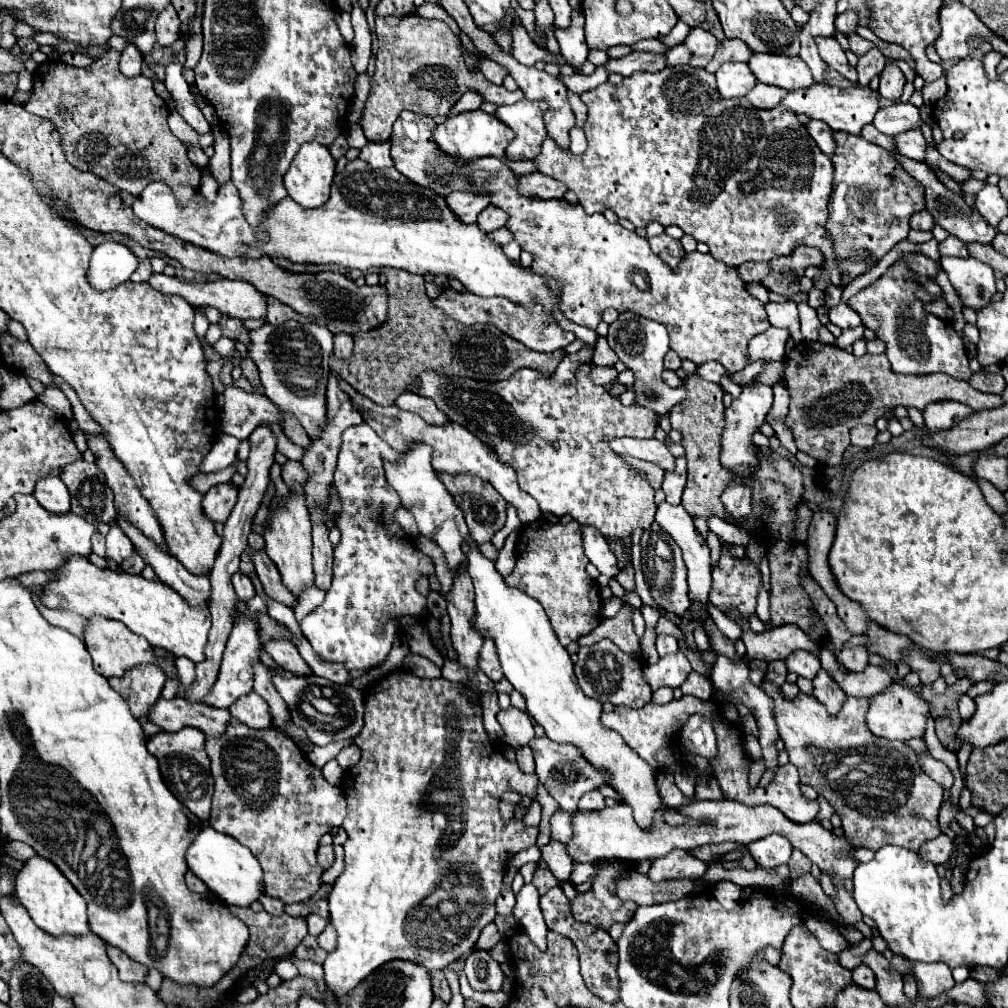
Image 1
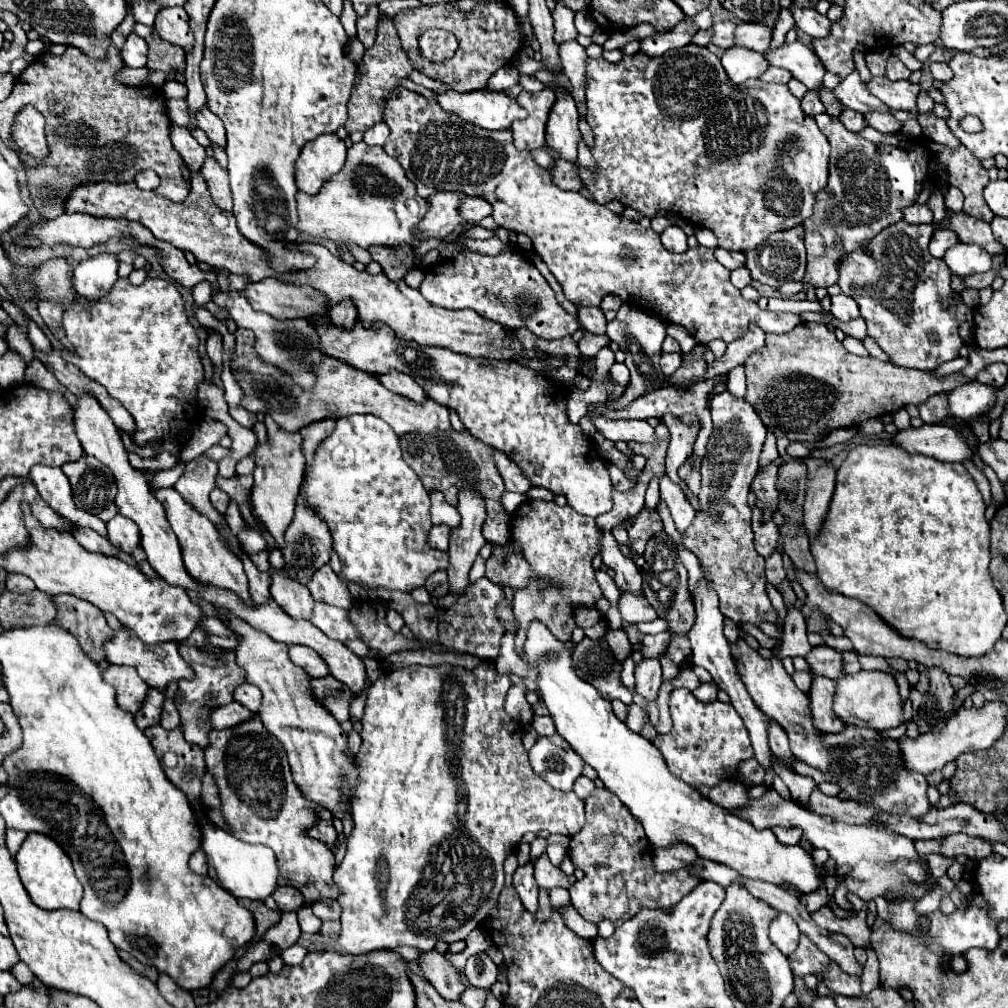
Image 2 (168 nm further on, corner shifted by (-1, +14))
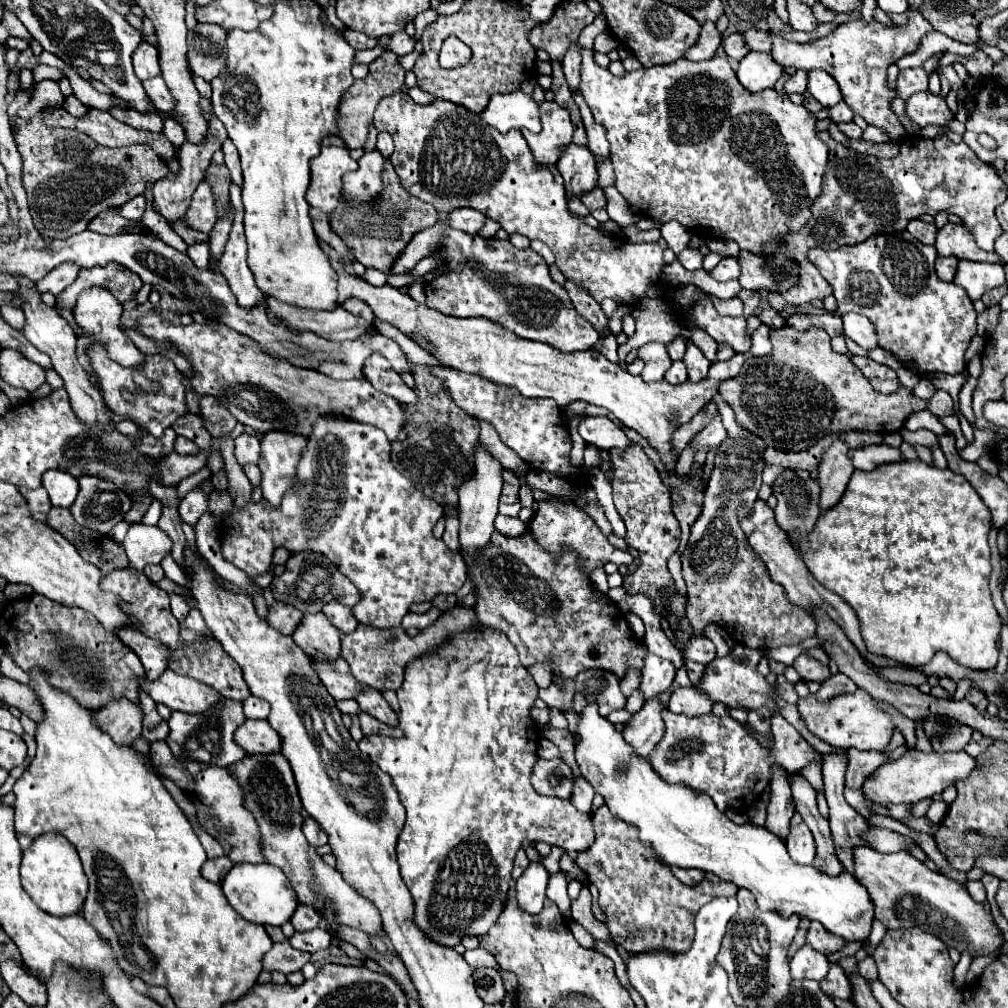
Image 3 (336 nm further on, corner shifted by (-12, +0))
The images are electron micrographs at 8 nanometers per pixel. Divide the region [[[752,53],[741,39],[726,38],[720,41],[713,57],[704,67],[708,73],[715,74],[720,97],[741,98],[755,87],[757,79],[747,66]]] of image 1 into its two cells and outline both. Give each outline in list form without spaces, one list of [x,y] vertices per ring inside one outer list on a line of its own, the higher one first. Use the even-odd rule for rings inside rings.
[[[728,39],[720,41],[713,57],[710,58],[709,63],[704,67],[708,73],[714,73],[721,67],[723,63],[727,62],[749,62],[750,55],[754,53],[746,43],[741,42],[741,39]]]
[[[747,62],[723,63],[715,72],[715,77],[718,93],[723,99],[744,97],[757,83]]]

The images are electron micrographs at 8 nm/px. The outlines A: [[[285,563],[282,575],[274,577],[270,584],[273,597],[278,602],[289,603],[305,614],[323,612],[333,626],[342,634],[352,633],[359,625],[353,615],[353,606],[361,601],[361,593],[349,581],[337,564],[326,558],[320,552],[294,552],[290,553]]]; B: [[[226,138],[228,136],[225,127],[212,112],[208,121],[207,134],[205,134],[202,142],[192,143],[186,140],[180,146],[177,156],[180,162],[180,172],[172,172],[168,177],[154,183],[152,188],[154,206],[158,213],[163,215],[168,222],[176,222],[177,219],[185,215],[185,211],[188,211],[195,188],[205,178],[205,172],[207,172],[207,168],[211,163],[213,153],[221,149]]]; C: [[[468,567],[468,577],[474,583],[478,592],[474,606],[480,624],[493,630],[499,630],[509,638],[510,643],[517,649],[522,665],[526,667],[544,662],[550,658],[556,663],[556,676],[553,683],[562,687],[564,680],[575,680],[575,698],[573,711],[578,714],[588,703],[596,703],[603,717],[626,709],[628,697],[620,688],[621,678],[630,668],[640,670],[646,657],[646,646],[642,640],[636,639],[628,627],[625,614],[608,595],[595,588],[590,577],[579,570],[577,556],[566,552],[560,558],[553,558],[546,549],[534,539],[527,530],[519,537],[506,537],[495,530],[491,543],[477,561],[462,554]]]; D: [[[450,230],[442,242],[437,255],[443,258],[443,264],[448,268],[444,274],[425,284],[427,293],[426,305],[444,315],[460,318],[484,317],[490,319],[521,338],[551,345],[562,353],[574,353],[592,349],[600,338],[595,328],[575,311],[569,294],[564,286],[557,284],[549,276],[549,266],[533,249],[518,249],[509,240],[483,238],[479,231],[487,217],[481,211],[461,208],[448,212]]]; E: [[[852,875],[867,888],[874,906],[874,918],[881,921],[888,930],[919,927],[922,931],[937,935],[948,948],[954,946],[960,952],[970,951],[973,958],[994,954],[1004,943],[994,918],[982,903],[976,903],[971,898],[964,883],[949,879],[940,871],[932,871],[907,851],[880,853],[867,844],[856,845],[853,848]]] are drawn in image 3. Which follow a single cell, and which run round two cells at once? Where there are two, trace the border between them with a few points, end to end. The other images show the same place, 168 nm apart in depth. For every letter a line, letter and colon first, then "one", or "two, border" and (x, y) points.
A: two, border (352, 607), (340, 601), (330, 601), (321, 609), (322, 611)
B: one
C: two, border (573, 678), (580, 671), (589, 667), (610, 670), (620, 678)
D: two, border (450, 228), (457, 228), (470, 234), (477, 234)
E: one

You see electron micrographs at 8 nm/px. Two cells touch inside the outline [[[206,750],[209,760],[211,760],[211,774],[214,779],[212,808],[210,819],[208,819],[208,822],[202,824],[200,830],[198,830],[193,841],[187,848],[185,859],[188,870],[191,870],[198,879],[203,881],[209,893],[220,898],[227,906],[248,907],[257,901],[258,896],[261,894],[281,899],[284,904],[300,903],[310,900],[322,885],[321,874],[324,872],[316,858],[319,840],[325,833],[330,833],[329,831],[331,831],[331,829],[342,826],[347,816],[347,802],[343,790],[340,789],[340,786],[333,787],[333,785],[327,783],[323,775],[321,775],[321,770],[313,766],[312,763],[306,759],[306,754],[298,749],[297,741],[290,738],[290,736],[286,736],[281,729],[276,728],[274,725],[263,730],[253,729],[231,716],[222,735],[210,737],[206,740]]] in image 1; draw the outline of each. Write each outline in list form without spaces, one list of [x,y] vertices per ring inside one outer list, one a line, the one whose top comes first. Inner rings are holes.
[[[231,716],[222,735],[210,737],[206,740],[206,750],[209,760],[211,760],[211,774],[214,779],[212,808],[208,824],[211,824],[213,829],[219,831],[219,833],[225,833],[225,835],[234,837],[255,855],[257,862],[261,864],[261,870],[263,870],[264,895],[281,899],[284,904],[300,903],[310,900],[322,885],[321,874],[324,872],[316,858],[319,840],[325,833],[330,833],[329,831],[331,831],[331,829],[342,826],[347,816],[347,802],[343,790],[340,789],[340,786],[333,787],[333,785],[327,783],[323,775],[321,775],[321,770],[313,766],[312,763],[306,759],[306,754],[298,749],[297,741],[290,738],[290,736],[286,736],[281,729],[276,728],[274,725],[263,730],[253,729]]]
[[[204,822],[189,844],[185,854],[188,870],[207,886],[227,906],[248,907],[264,894],[263,870],[251,850],[234,837],[219,833],[211,824]]]

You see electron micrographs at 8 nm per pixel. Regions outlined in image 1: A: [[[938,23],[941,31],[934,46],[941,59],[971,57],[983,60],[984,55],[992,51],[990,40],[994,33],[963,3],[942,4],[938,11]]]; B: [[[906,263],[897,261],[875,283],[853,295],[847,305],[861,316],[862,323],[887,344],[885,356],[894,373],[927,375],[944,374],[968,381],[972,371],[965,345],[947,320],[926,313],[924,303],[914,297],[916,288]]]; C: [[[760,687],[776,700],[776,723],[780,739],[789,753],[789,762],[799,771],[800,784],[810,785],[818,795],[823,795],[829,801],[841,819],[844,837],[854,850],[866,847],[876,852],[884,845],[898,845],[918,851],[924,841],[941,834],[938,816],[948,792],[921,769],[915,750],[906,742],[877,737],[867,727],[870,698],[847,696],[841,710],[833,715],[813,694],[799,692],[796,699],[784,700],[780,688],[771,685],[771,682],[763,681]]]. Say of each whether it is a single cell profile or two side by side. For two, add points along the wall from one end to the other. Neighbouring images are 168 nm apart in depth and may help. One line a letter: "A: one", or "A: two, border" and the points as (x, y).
A: one
B: one
C: one

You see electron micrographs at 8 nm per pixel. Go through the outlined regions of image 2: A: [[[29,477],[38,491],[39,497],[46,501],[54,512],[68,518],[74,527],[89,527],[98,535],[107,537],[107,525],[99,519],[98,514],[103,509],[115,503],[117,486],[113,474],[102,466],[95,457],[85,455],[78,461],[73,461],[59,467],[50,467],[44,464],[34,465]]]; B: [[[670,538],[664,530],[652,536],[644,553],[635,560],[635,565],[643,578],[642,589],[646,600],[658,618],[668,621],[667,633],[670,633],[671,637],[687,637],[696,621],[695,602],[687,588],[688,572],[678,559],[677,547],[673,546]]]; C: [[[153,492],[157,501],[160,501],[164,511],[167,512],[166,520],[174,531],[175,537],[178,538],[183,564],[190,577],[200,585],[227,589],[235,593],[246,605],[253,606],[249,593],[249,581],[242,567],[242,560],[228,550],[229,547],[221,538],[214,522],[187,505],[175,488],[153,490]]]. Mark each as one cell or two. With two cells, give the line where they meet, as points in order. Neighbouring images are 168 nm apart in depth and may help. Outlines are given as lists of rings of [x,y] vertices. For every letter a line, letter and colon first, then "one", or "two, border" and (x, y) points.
A: two, border (61, 467), (61, 471), (71, 488), (73, 502), (79, 508), (97, 516)
B: one
C: one

